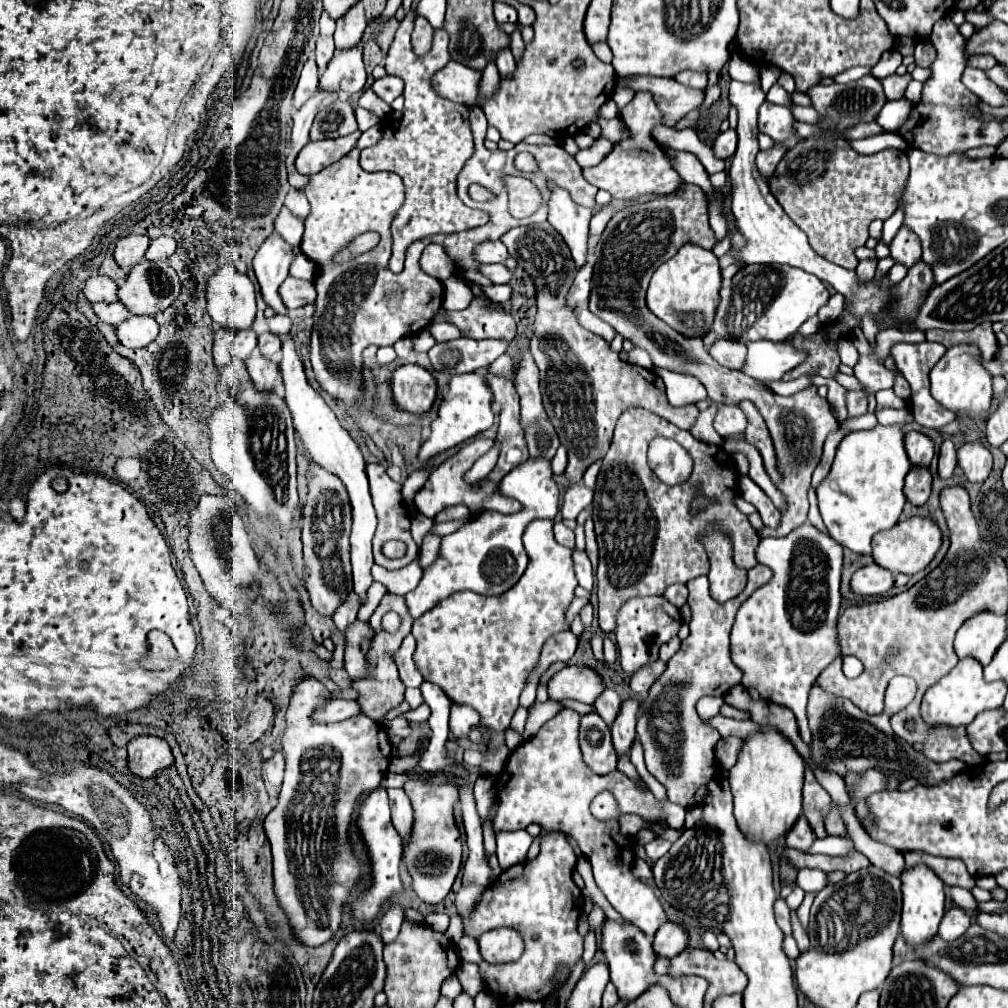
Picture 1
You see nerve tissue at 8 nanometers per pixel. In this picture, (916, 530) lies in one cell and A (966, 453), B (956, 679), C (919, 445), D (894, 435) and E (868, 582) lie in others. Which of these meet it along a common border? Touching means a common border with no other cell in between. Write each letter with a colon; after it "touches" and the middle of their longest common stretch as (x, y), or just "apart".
A: apart
B: apart
C: apart
D: touches (881, 531)
E: touches (884, 567)

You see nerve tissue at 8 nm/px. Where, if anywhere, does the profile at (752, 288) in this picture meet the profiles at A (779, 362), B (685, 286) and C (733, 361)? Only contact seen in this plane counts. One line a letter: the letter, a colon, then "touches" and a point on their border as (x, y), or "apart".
A: touches (768, 339)
B: touches (714, 317)
C: touches (735, 341)

